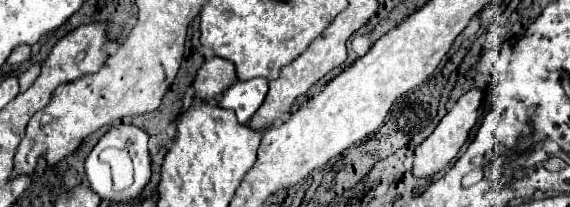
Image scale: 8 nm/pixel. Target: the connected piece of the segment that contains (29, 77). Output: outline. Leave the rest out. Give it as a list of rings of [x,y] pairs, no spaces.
[[[33,64],[27,72],[23,72],[21,76],[19,76],[19,92],[25,92],[35,80],[37,80],[37,76],[39,76],[39,64]]]

